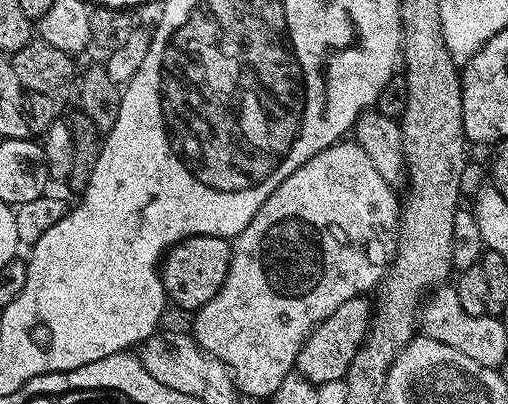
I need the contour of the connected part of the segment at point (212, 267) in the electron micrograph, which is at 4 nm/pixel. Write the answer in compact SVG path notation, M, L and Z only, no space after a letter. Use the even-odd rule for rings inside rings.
M191 236L169 248L159 269L164 287L165 297L172 300L180 308L195 310L206 306L218 290L222 290L222 282L226 282L226 274L230 270L232 245L222 236Z

